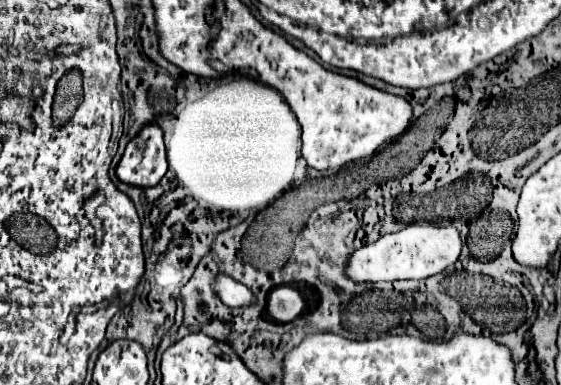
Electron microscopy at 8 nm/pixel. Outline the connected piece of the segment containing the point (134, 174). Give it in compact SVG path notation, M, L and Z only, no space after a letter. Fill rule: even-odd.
M156 125L144 127L138 137L134 137L118 167L116 167L116 177L134 187L154 187L160 183L168 169L166 163L166 149L164 149L164 139L162 131Z

